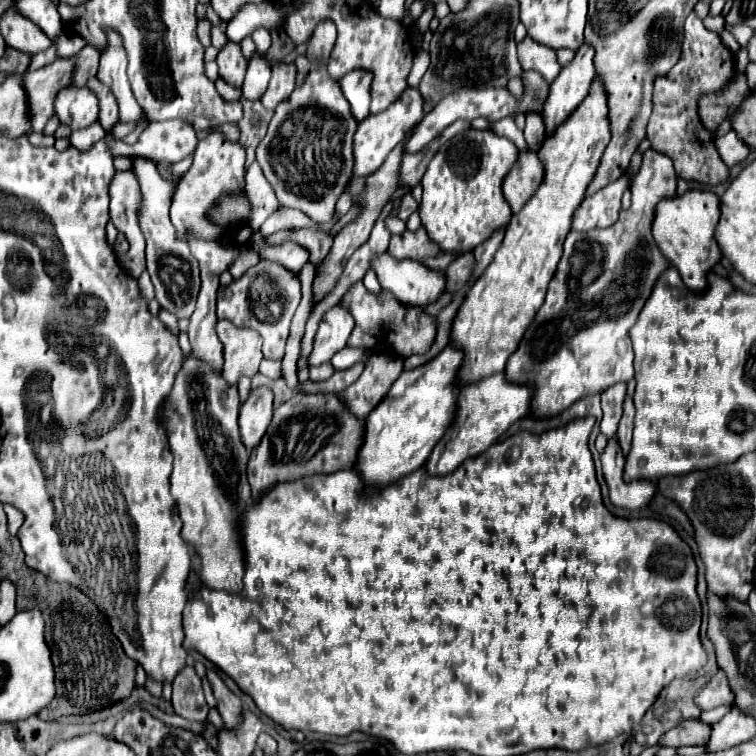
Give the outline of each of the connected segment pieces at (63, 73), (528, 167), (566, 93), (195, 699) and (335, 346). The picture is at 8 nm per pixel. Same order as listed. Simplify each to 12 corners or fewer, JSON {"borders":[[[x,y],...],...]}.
{"borders":[[[74,57],[28,71],[32,131],[54,115],[58,89],[70,85]],[[534,151],[504,179],[504,197],[518,213],[534,195],[544,169]],[[582,45],[550,83],[546,137],[586,99],[594,49]],[[186,665],[172,681],[176,715],[204,721],[208,705],[196,671]],[[328,309],[318,325],[308,367],[328,363],[346,347],[354,319]]]}

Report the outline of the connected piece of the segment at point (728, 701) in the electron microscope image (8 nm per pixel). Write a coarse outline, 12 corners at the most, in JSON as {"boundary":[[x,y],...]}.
{"boundary":[[718,671],[694,701],[700,709],[732,705],[734,693]]}

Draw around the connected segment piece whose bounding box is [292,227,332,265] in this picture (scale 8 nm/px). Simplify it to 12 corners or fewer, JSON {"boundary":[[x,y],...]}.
{"boundary":[[298,229],[292,241],[310,251],[320,265],[332,247],[332,237],[316,229]]}

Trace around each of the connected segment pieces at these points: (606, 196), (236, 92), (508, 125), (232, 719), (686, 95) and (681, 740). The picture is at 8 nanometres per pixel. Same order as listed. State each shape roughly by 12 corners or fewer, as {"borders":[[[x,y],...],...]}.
{"borders":[[[628,177],[586,197],[572,231],[608,227],[618,219]],[[222,77],[216,79],[216,89],[226,101],[238,101],[240,89],[226,85]],[[511,116],[492,123],[494,133],[528,150],[523,131]],[[208,671],[216,709],[226,727],[236,729],[242,701],[224,685],[218,673]],[[692,13],[680,61],[654,81],[648,139],[676,175],[728,179],[698,99],[736,55]],[[688,719],[666,731],[660,745],[700,745],[710,725]]]}

